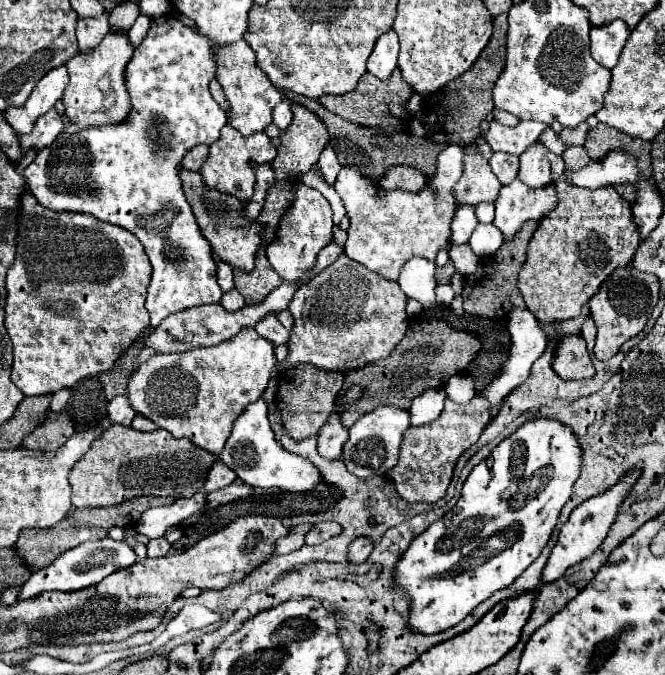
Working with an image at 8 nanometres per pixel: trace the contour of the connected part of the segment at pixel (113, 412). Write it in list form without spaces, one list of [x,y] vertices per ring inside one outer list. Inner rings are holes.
[[[116,396],[110,404],[108,404],[108,420],[112,424],[122,424],[122,426],[130,426],[130,422],[134,420],[136,412],[132,410],[130,402],[126,396]]]

